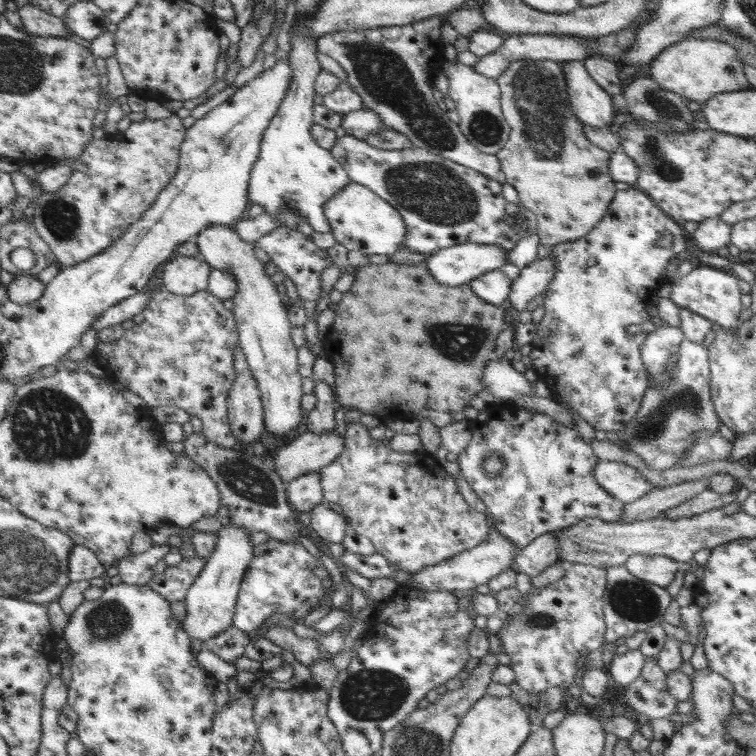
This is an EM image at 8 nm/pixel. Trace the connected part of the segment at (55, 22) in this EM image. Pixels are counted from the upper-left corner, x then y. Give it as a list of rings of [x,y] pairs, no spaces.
[[[19,6],[19,16],[23,18],[25,30],[29,34],[37,34],[37,36],[45,36],[45,38],[59,38],[65,40],[69,38],[73,32],[69,28],[69,24],[65,24],[65,20],[47,14],[45,10],[33,8],[33,6]]]

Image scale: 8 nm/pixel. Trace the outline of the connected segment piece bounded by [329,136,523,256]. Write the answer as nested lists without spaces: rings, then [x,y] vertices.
[[[337,136],[335,146],[329,148],[333,160],[337,160],[337,164],[341,164],[345,168],[345,172],[349,174],[349,178],[355,184],[361,184],[365,188],[369,188],[371,192],[375,192],[377,196],[381,196],[383,200],[387,200],[393,208],[397,208],[397,212],[401,214],[403,222],[407,224],[407,234],[405,234],[405,246],[419,252],[419,254],[433,254],[441,248],[451,248],[455,244],[499,244],[505,250],[511,250],[519,236],[515,226],[511,224],[511,220],[505,214],[505,204],[507,200],[503,200],[501,196],[501,184],[459,164],[453,164],[449,160],[443,160],[441,156],[429,154],[427,150],[421,148],[409,148],[409,150],[379,150],[369,146],[363,140],[357,140],[353,136]]]

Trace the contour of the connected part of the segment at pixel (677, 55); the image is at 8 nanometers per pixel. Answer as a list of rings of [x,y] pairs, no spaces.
[[[691,36],[659,52],[655,60],[647,66],[645,74],[653,78],[659,84],[659,88],[681,96],[683,102],[697,102],[699,106],[703,106],[717,94],[741,92],[751,88],[745,78],[743,64],[729,44],[717,40],[695,40]]]

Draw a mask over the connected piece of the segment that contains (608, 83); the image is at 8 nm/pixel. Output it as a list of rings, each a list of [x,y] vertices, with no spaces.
[[[587,56],[583,60],[583,66],[585,66],[587,74],[607,94],[619,94],[619,92],[623,92],[623,74],[621,74],[621,68],[617,66],[615,60],[601,58],[601,56],[593,56],[593,58]]]

